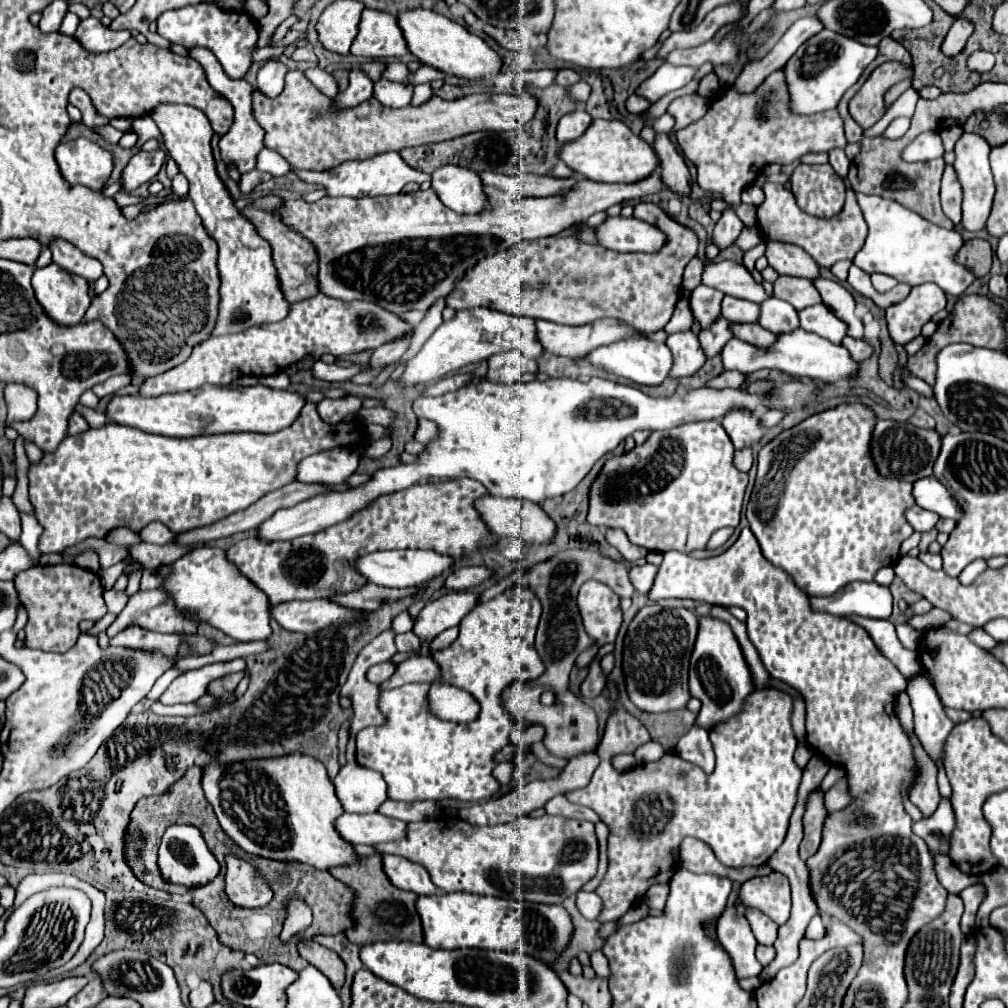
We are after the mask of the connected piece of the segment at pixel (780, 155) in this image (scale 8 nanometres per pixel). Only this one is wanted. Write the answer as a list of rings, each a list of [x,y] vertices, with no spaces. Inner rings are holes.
[[[777,69],[751,93],[739,93],[735,87],[725,87],[713,99],[711,107],[701,119],[675,135],[683,155],[697,167],[699,187],[703,191],[721,195],[729,205],[713,231],[713,243],[717,243],[721,249],[729,247],[743,231],[745,225],[733,207],[741,205],[743,189],[753,185],[767,165],[787,165],[807,153],[821,153],[847,145],[843,119],[839,117],[837,109],[815,115],[797,115],[791,111],[783,69]]]

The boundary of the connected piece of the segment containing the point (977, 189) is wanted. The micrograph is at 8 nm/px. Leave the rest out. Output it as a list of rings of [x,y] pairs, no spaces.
[[[963,133],[963,137],[957,141],[955,145],[955,171],[963,189],[963,229],[967,231],[981,231],[987,223],[987,217],[991,213],[991,205],[993,205],[993,195],[995,195],[995,181],[993,181],[993,173],[989,167],[989,153],[991,147],[987,145],[987,141],[981,135],[973,135],[973,133]]]

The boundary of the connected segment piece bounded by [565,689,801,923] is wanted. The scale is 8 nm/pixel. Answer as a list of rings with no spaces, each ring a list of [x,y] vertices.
[[[759,689],[747,697],[741,715],[715,725],[709,731],[717,757],[711,775],[671,753],[665,753],[655,763],[638,765],[623,773],[615,771],[609,763],[613,755],[635,753],[651,737],[623,707],[617,703],[613,707],[615,711],[607,721],[603,741],[597,749],[601,763],[591,783],[585,789],[565,793],[569,801],[591,807],[611,829],[609,869],[595,889],[603,899],[601,923],[623,917],[653,883],[669,883],[675,873],[669,851],[681,845],[681,839],[687,835],[705,841],[727,867],[769,861],[787,833],[793,811],[793,789],[797,789],[801,779],[801,769],[793,761],[797,739],[791,727],[791,695],[779,689]]]

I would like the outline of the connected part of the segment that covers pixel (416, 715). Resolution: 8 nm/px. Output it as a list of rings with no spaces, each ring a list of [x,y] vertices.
[[[511,587],[495,599],[481,603],[471,609],[463,617],[463,627],[459,627],[457,641],[443,651],[435,651],[433,659],[443,667],[443,681],[465,687],[481,705],[481,713],[471,723],[451,723],[435,717],[427,707],[429,683],[411,683],[399,689],[383,691],[379,699],[379,707],[387,717],[387,723],[381,727],[365,727],[356,736],[356,760],[367,769],[375,769],[383,775],[389,789],[387,795],[395,801],[421,801],[421,799],[459,799],[459,801],[481,801],[495,795],[501,789],[501,783],[493,777],[495,769],[495,753],[499,753],[505,745],[511,743],[511,735],[525,725],[525,721],[515,719],[505,707],[501,699],[503,687],[509,681],[517,681],[519,677],[539,677],[541,675],[541,659],[533,647],[537,623],[541,615],[541,603],[535,593],[527,587]]]

